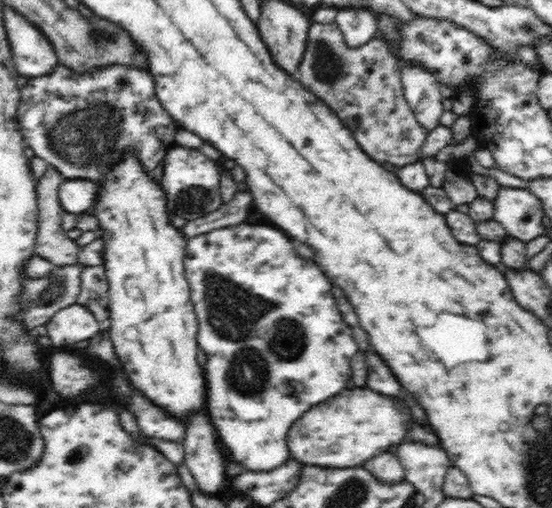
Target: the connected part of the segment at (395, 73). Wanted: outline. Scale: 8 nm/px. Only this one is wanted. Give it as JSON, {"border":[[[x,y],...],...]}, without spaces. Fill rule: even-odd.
{"border":[[[311,21],[306,41],[306,51],[298,66],[298,80],[303,86],[319,97],[337,114],[348,127],[361,148],[378,163],[392,163],[398,167],[420,161],[419,153],[427,138],[424,129],[409,108],[403,92],[401,71],[404,64],[394,55],[390,45],[378,37],[370,39],[362,47],[347,47],[342,30],[336,23],[316,23]]]}

